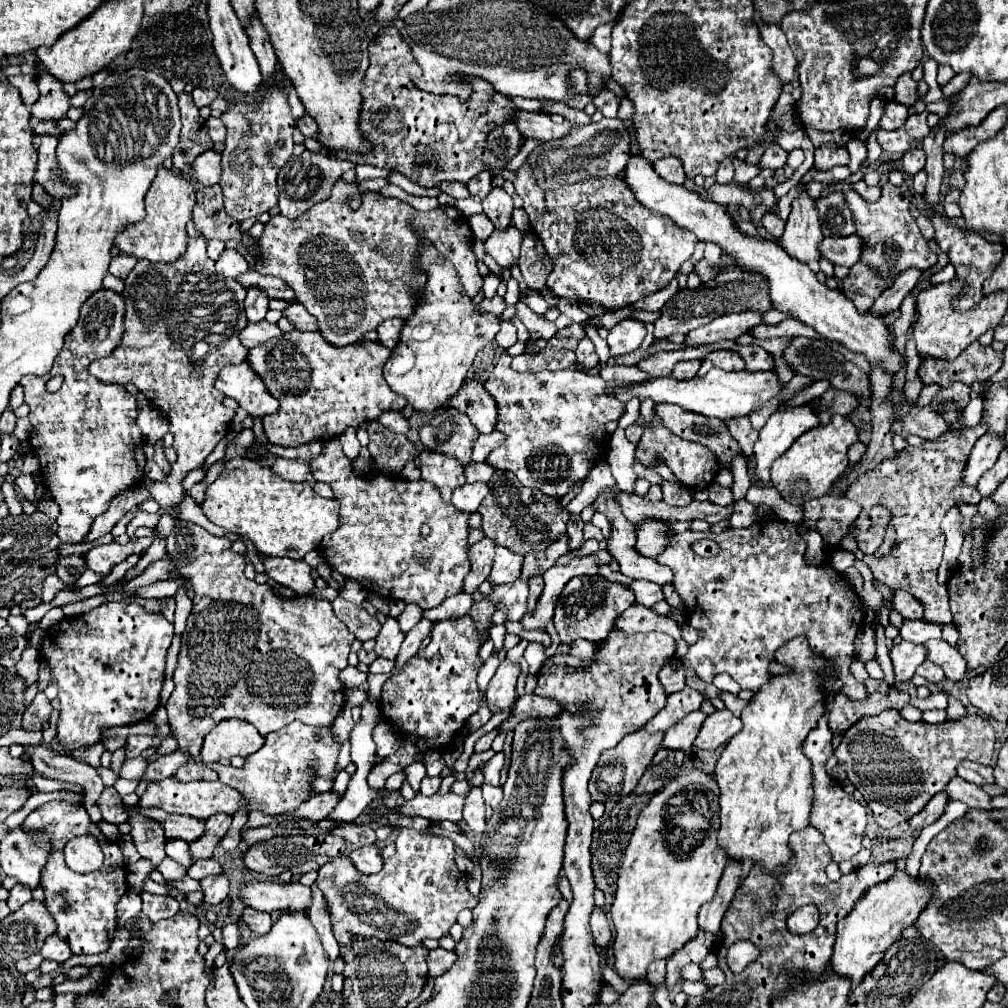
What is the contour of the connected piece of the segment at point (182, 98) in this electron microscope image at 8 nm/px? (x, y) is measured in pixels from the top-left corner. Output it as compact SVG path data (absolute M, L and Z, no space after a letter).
M179 95L179 109L181 109L181 135L179 143L173 151L173 167L181 173L189 173L195 157L207 149L213 149L213 141L205 129L205 121L199 117L199 109L193 105L191 95Z

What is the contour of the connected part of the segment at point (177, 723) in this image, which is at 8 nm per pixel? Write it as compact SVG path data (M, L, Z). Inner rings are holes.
M231 551L219 555L201 555L187 565L179 565L179 573L187 577L195 591L193 611L183 631L183 645L179 651L177 669L173 673L175 691L165 705L169 713L169 725L179 741L179 749L189 751L195 757L195 763L189 763L175 773L179 781L213 781L219 777L215 771L203 765L199 751L203 737L223 719L243 719L255 725L265 737L267 733L283 729L291 721L329 727L345 701L339 673L347 667L347 655L355 635L335 617L331 601L311 597L281 599L269 585L249 581L243 569L243 555Z

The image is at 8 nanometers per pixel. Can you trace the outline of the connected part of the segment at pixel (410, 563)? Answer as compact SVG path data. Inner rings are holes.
M331 439L323 445L321 453L309 461L311 475L315 481L329 483L335 499L341 505L339 525L335 533L327 535L321 541L321 553L327 565L341 575L353 577L367 591L385 599L399 599L403 603L415 603L423 611L441 605L447 597L463 591L463 579L469 573L471 565L467 559L469 543L469 515L455 509L451 503L445 503L439 495L439 489L427 481L407 481L389 473L369 473L355 475L351 461L343 455L339 439ZM427 523L431 527L431 535L427 539L419 537L421 525Z

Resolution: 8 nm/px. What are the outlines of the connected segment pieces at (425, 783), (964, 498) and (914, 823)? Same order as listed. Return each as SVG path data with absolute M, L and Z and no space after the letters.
M437 775L437 777L423 777L423 781L421 781L421 793L423 795L433 795L433 793L437 793L439 791L439 785L441 785L441 775Z
M981 419L975 427L955 429L945 433L941 441L925 441L919 447L907 447L899 453L897 459L885 459L873 469L861 473L847 487L847 497L857 501L863 511L879 501L889 505L893 517L889 527L895 527L897 539L889 555L865 555L863 561L873 569L873 575L879 583L885 583L891 589L907 589L925 605L925 621L949 623L949 595L947 587L937 583L937 569L943 557L945 535L941 531L941 519L951 507L963 503L977 505L981 495L975 487L963 483L963 469L967 465L969 453L975 441L987 433L987 423Z
M947 791L937 793L937 795L929 801L929 805L925 805L925 809L923 809L921 813L917 813L917 817L909 819L909 825L911 825L913 829L923 829L923 827L935 823L935 821L943 815L947 801L949 801L949 793L947 793Z

